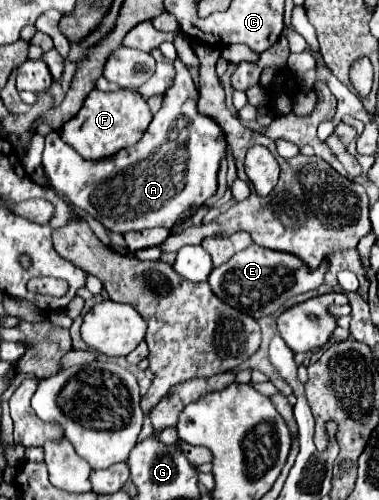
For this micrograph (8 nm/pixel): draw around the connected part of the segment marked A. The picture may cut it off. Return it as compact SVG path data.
M179 59L175 61L175 81L165 91L161 109L153 115L153 121L143 135L139 143L133 147L117 151L113 157L105 157L101 161L87 161L83 159L73 147L65 145L65 141L55 133L45 135L45 151L43 151L43 167L47 177L51 179L51 185L73 205L95 217L105 229L117 231L117 233L129 233L129 231L143 231L151 227L165 227L171 229L177 217L195 203L195 197L209 197L217 191L217 173L221 159L227 153L227 141L223 135L223 129L219 123L203 115L197 109L199 91L189 72L189 69Z

